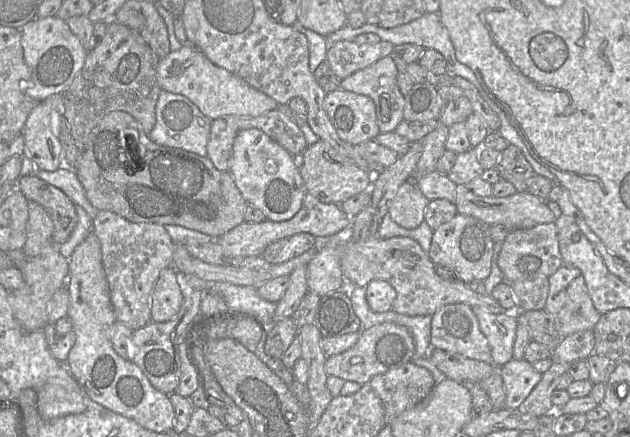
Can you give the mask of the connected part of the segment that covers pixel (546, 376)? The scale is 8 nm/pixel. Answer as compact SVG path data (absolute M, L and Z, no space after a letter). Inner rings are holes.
M553 362L517 409L522 413L528 413L536 417L550 415L554 411L551 395L556 389L560 377L567 373L570 367L571 365L567 363Z

